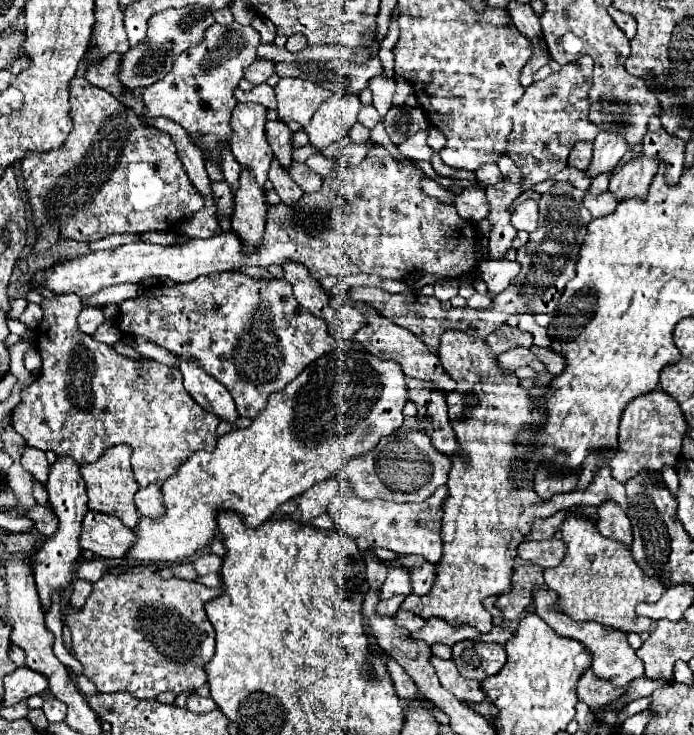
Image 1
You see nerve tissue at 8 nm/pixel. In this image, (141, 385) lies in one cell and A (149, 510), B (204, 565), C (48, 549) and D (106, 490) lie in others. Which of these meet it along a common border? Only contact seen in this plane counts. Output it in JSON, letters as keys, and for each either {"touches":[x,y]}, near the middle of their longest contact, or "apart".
{"A":{"touches":[150,484]},"B":"apart","C":{"touches":[71,459]},"D":{"touches":[130,459]}}

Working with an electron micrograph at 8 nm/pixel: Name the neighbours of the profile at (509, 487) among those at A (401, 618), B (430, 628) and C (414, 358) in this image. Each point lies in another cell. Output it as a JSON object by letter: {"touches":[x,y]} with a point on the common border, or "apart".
{"A":{"touches":[413,613]},"B":{"touches":[454,625]},"C":{"touches":[445,370]}}

